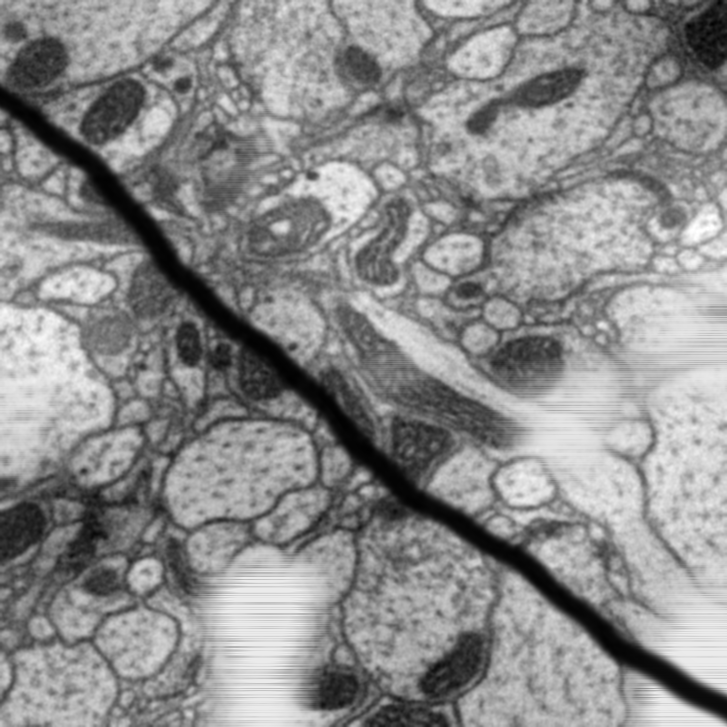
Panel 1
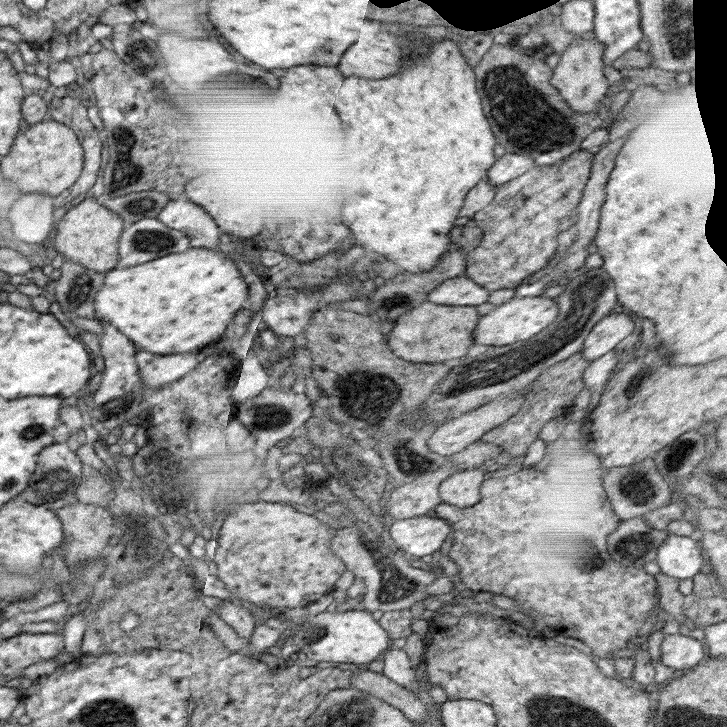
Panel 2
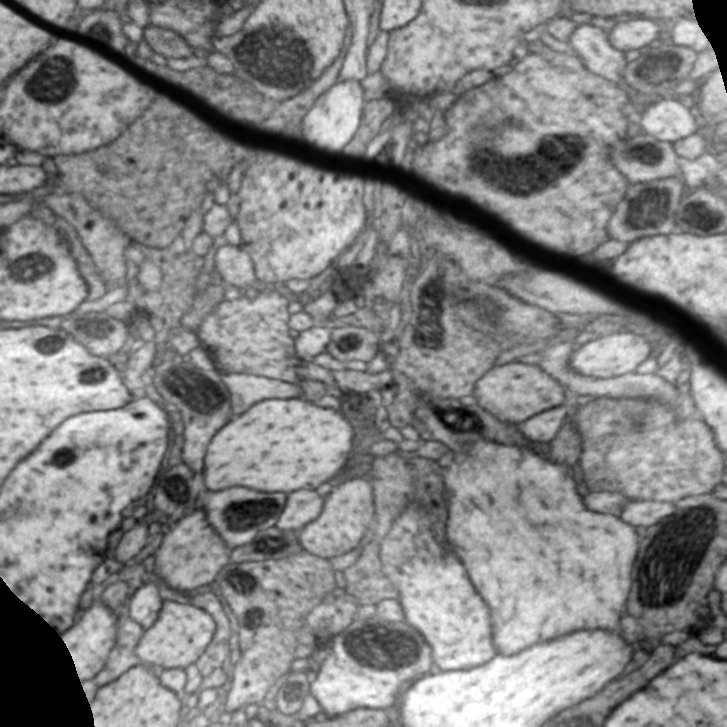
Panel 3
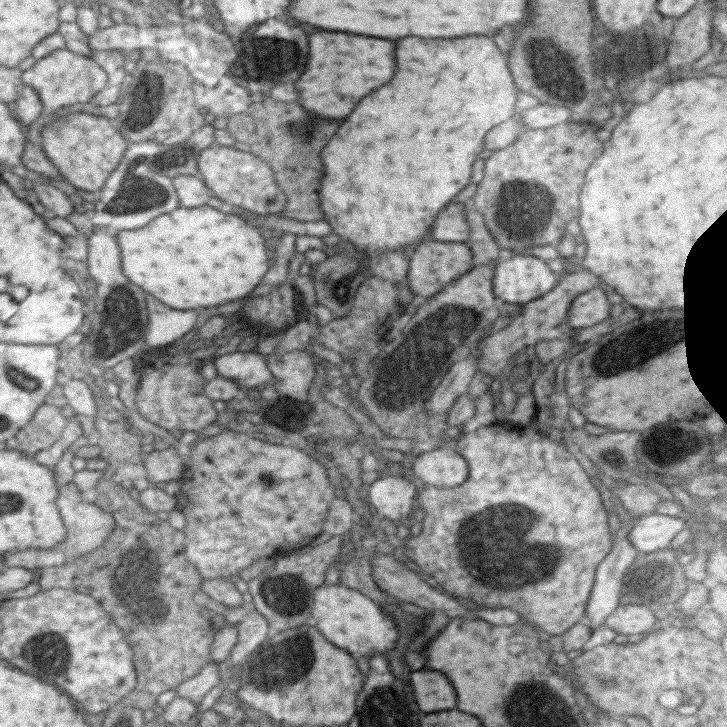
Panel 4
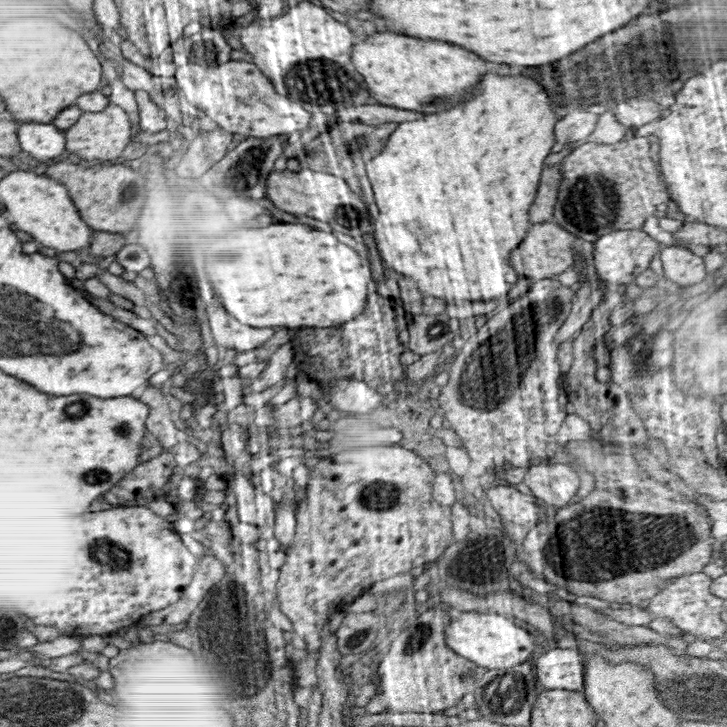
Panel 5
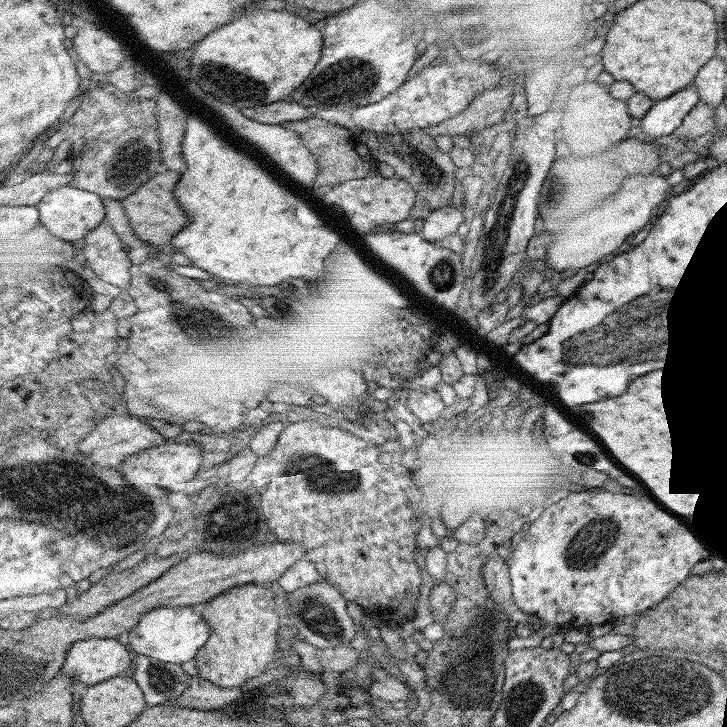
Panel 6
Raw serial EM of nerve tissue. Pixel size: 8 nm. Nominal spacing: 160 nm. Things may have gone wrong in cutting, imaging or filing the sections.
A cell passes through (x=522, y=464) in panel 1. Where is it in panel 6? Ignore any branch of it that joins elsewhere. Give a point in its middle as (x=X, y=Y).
(x=74, y=214)

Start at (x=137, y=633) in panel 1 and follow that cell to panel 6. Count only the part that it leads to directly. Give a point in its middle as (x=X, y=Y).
(x=592, y=123)

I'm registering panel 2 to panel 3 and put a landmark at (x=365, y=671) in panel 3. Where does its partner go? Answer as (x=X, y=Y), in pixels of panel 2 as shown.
(x=215, y=74)

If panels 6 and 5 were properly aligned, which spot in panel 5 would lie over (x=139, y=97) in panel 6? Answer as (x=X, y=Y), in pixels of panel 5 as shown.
(x=588, y=152)

